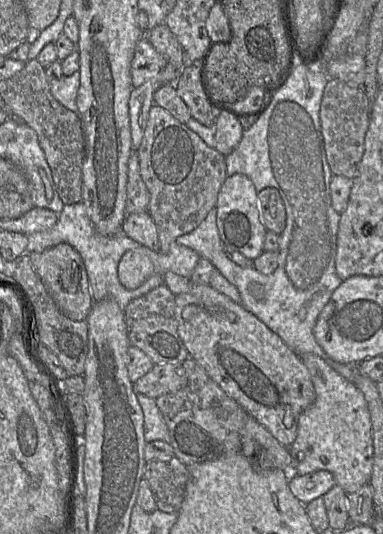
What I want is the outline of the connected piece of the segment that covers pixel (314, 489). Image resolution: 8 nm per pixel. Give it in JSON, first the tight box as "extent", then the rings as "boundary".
{"extent":[288,470,336,505],"boundary":[[[319,470],[306,475],[295,475],[288,481],[292,494],[304,505],[323,497],[336,485],[333,474],[327,470]]]}

